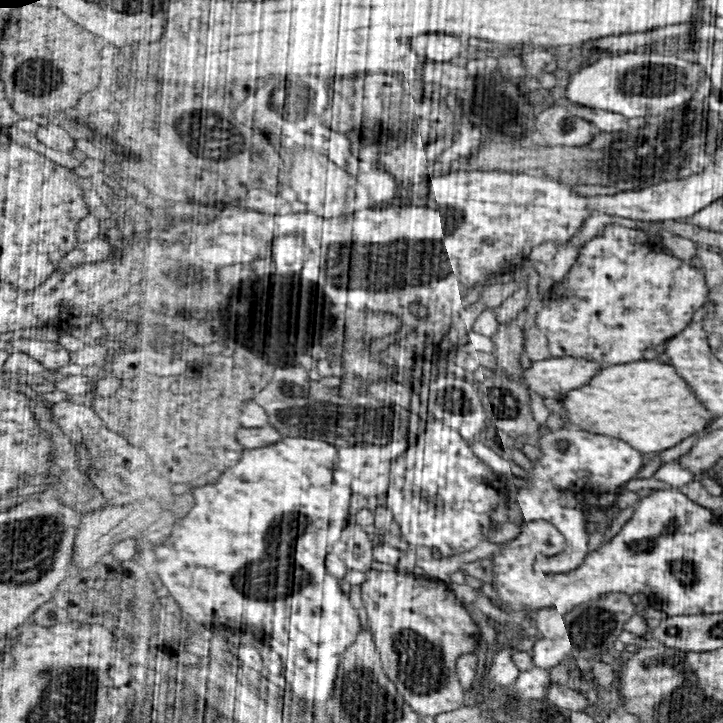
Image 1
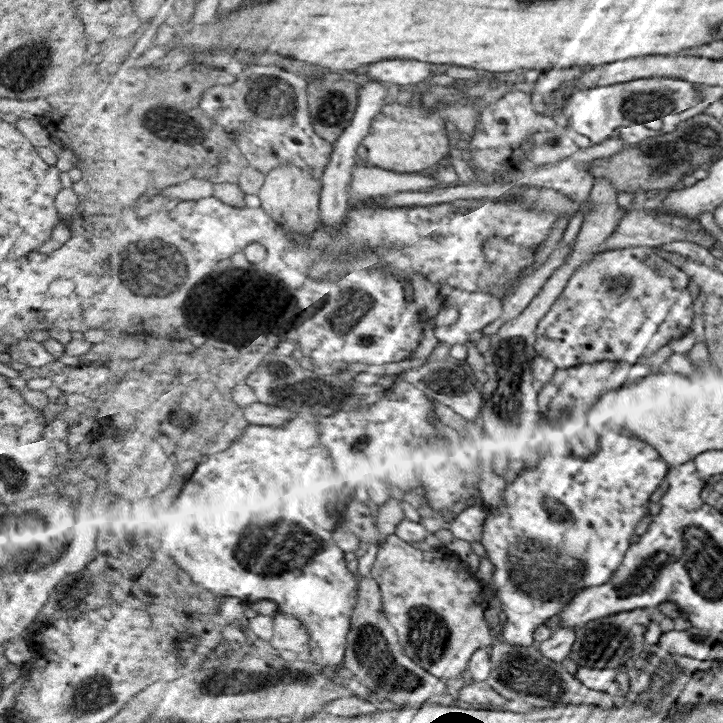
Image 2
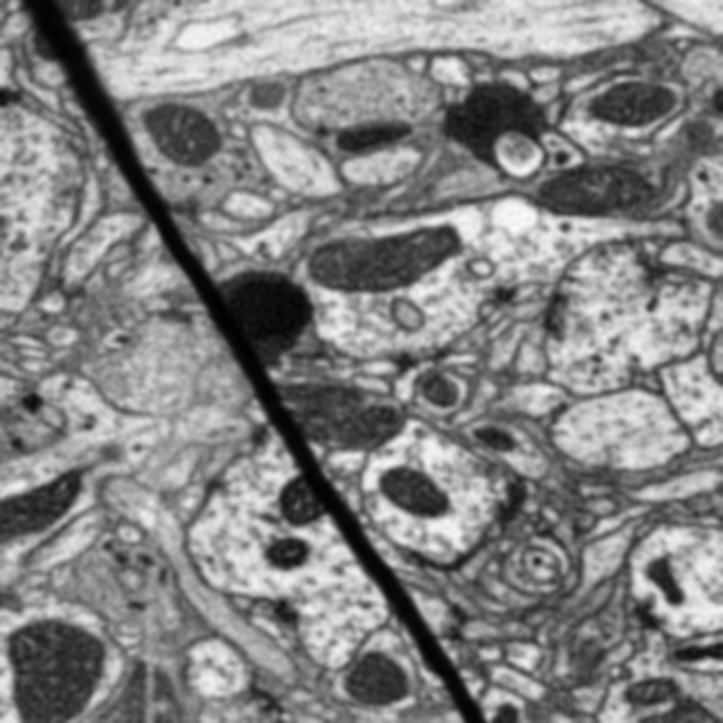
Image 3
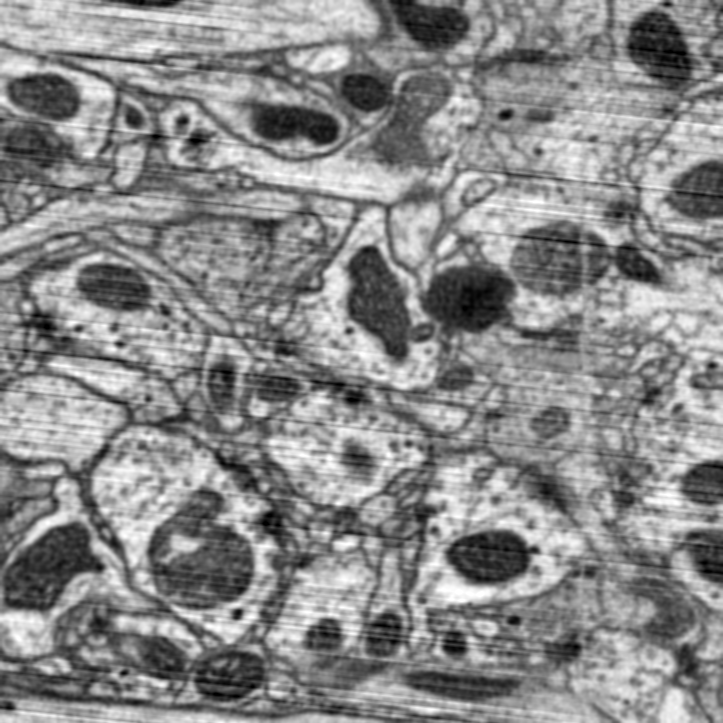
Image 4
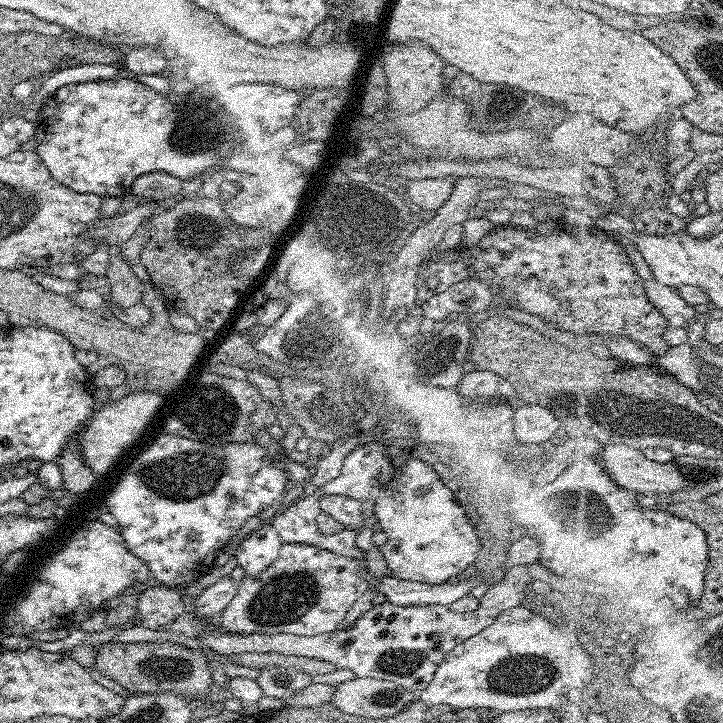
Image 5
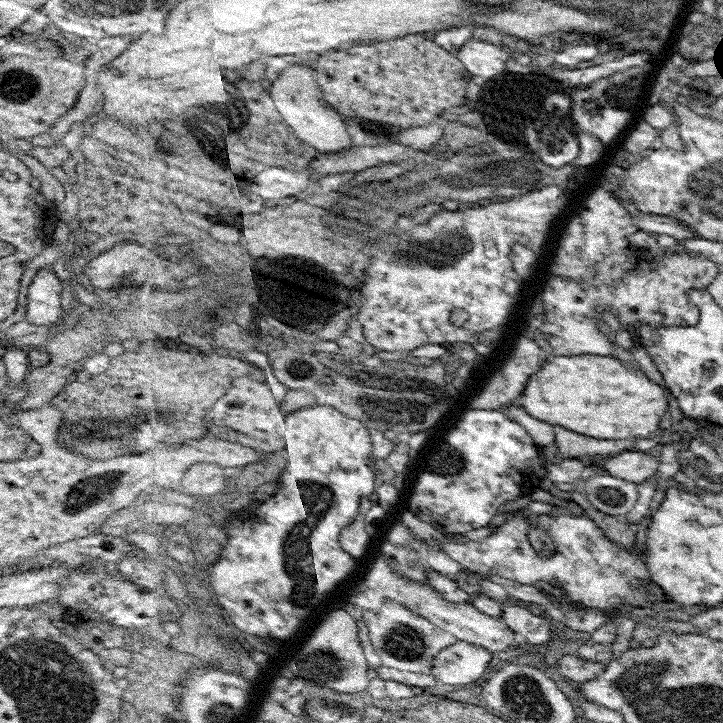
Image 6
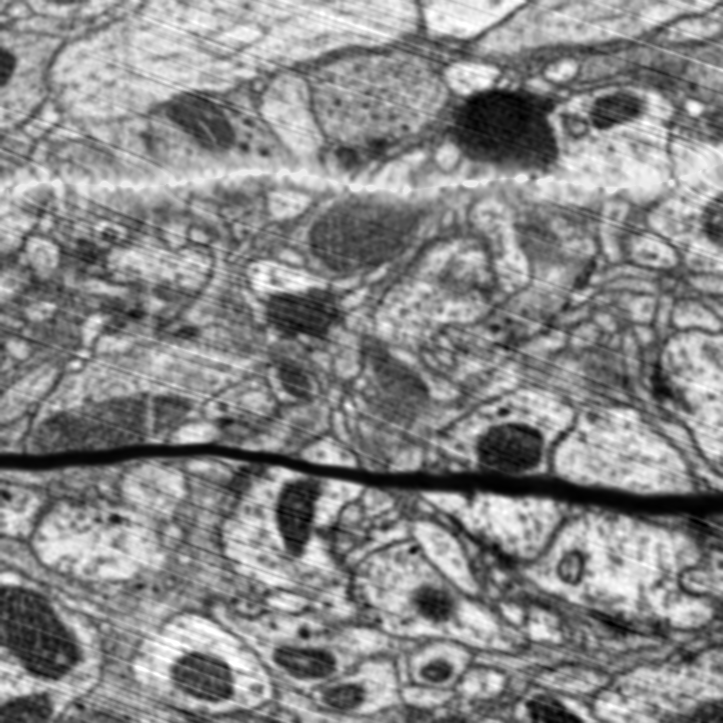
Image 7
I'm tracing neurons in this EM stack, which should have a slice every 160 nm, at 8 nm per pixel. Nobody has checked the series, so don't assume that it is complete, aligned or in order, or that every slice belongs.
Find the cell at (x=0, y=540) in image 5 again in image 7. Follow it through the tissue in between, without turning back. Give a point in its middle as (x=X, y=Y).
(x=635, y=574)

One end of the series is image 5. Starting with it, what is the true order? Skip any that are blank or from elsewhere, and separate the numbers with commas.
5, 7, 6, 3, 1, 2, 4

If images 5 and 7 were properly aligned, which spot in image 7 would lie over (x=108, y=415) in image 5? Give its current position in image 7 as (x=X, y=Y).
(x=635, y=437)

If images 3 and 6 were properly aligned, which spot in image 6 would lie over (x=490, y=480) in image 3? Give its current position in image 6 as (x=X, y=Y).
(x=479, y=438)

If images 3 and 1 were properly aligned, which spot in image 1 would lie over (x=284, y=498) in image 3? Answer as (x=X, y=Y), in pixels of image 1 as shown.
(x=267, y=528)

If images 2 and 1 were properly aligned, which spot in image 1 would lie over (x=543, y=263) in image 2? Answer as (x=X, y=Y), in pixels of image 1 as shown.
(x=534, y=252)

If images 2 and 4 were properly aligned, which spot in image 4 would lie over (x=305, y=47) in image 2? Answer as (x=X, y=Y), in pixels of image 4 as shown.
(x=393, y=38)

